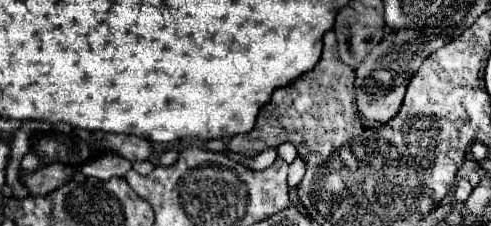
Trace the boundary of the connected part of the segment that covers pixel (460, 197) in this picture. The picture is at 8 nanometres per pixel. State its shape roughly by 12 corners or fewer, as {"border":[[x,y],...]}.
{"border":[[462,178],[454,192],[456,202],[464,202],[472,192],[470,180]]}

